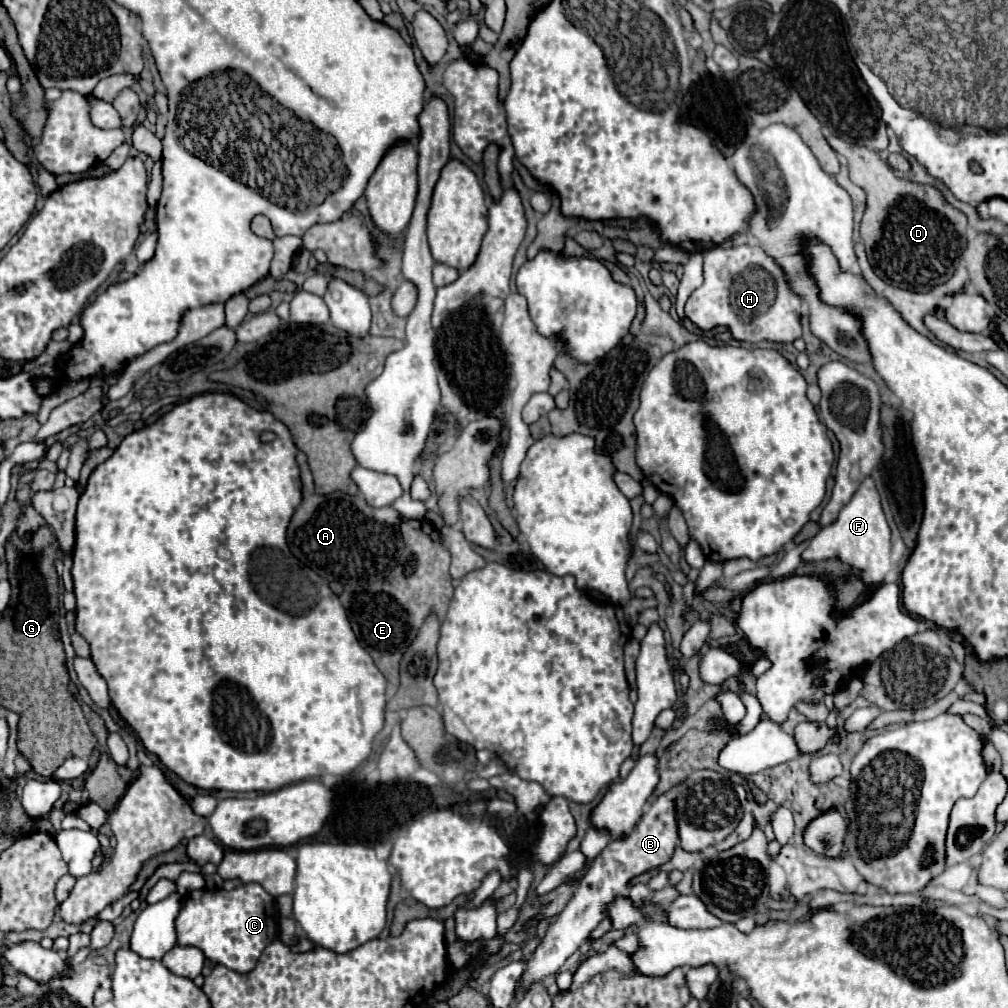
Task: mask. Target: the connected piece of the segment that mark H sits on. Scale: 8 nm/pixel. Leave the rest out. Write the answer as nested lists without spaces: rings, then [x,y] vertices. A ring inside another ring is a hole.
[[[734,245],[730,249],[712,247],[702,253],[704,257],[704,283],[690,295],[686,301],[686,315],[692,323],[696,323],[700,329],[712,329],[716,325],[730,327],[734,339],[758,343],[762,339],[768,341],[780,341],[780,343],[792,343],[794,339],[802,337],[801,313],[808,311],[804,299],[798,299],[788,289],[786,273],[770,259],[762,247],[758,245]]]

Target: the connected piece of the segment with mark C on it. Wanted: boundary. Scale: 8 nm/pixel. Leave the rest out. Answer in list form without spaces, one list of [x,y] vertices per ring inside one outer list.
[[[258,883],[250,887],[236,887],[232,891],[192,891],[178,915],[178,945],[198,947],[206,959],[220,963],[232,971],[248,973],[256,967],[256,961],[264,947],[276,939],[278,909],[276,899],[262,891]]]

